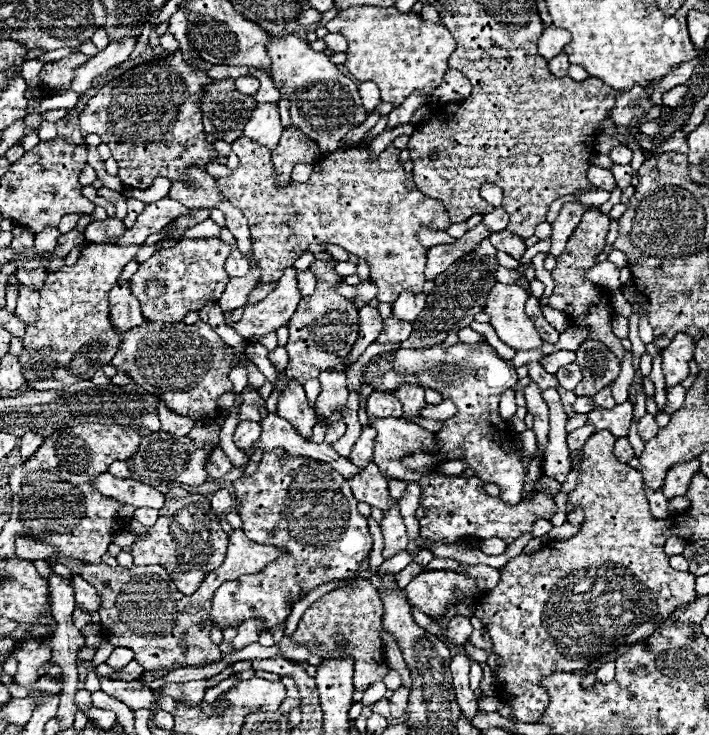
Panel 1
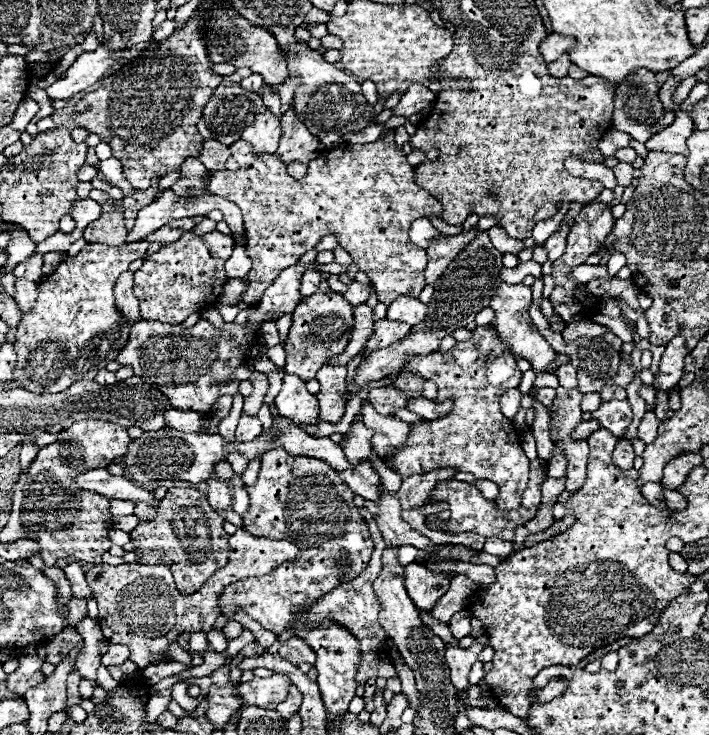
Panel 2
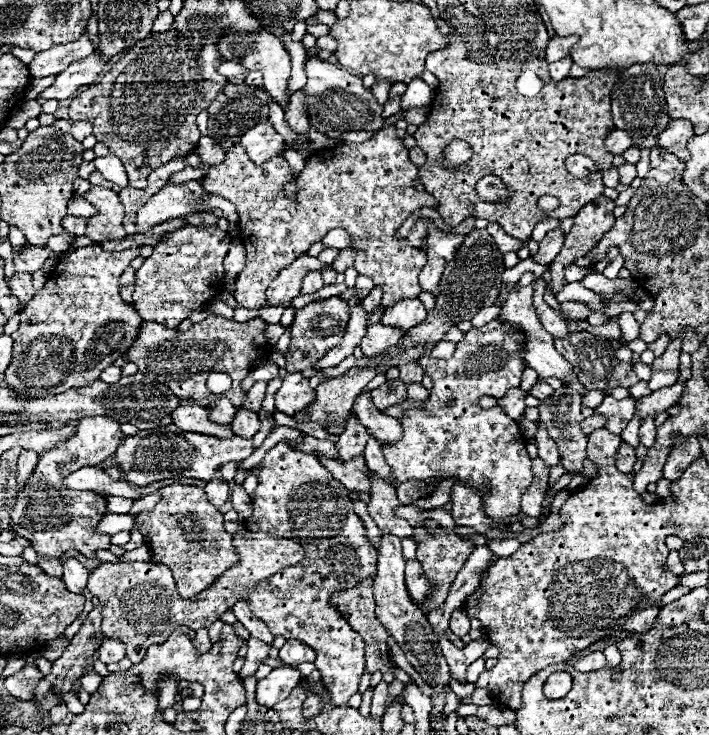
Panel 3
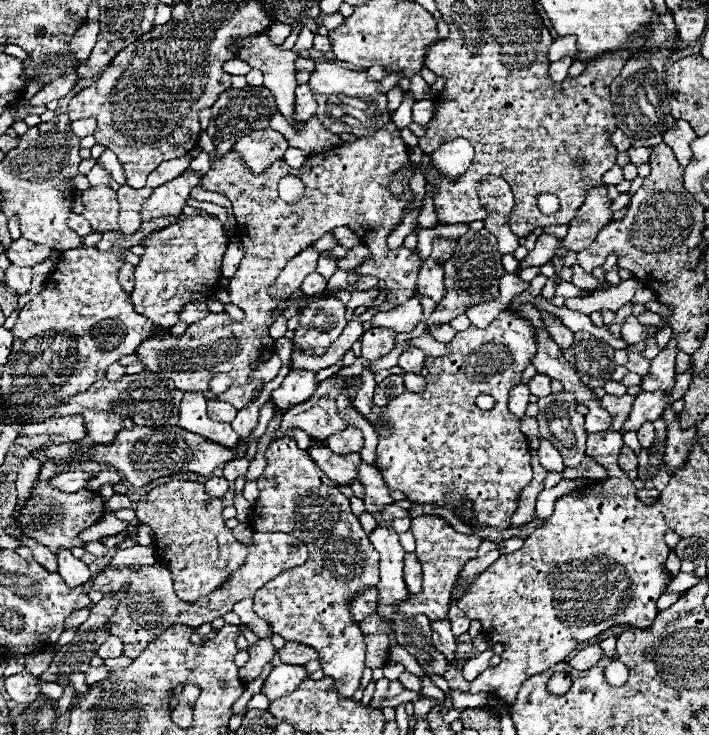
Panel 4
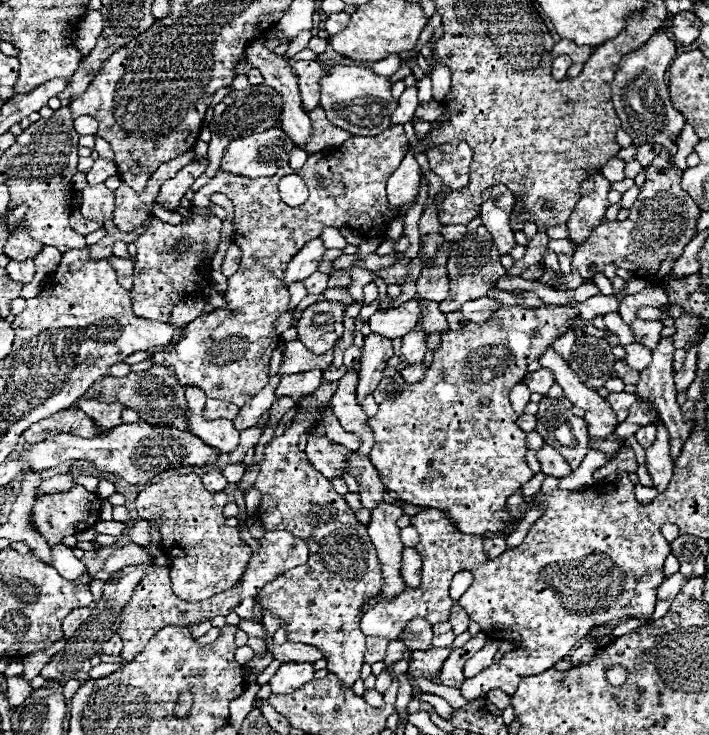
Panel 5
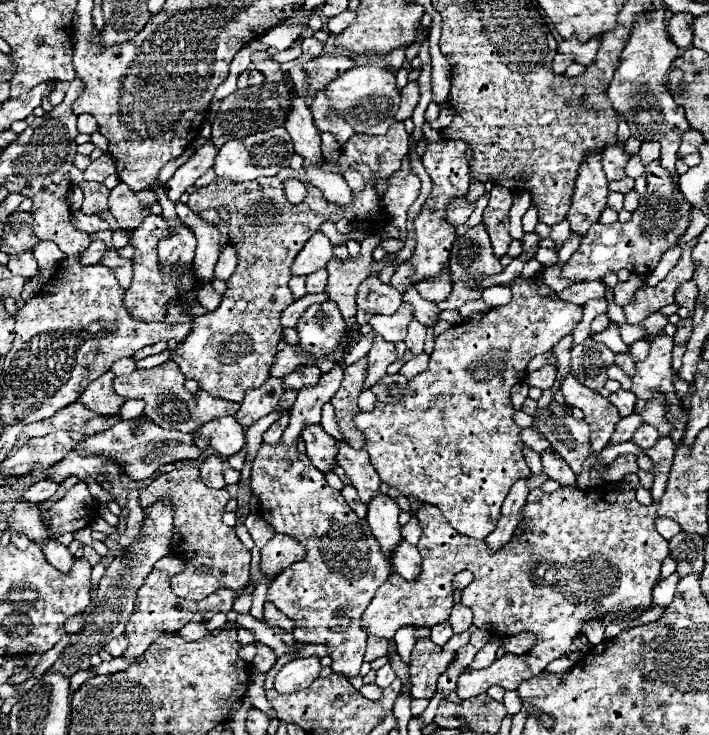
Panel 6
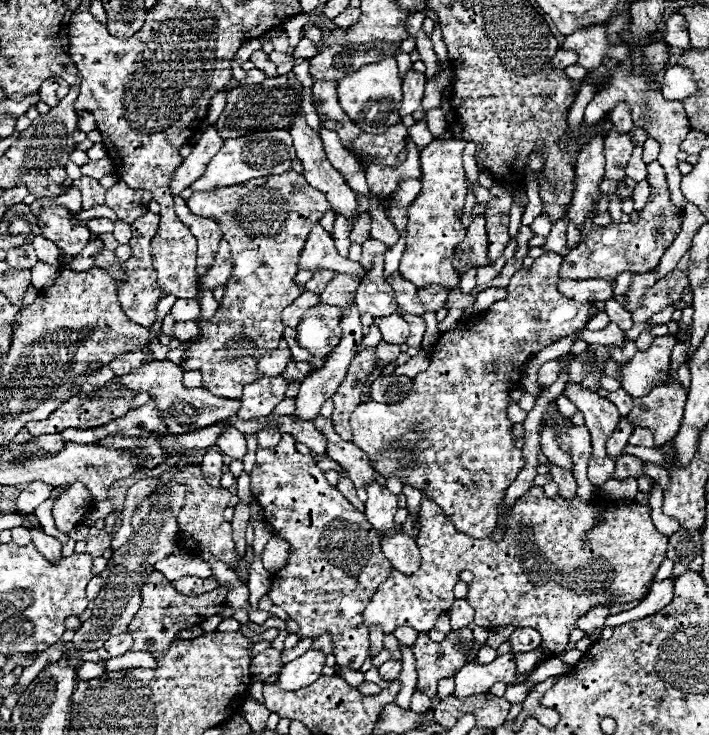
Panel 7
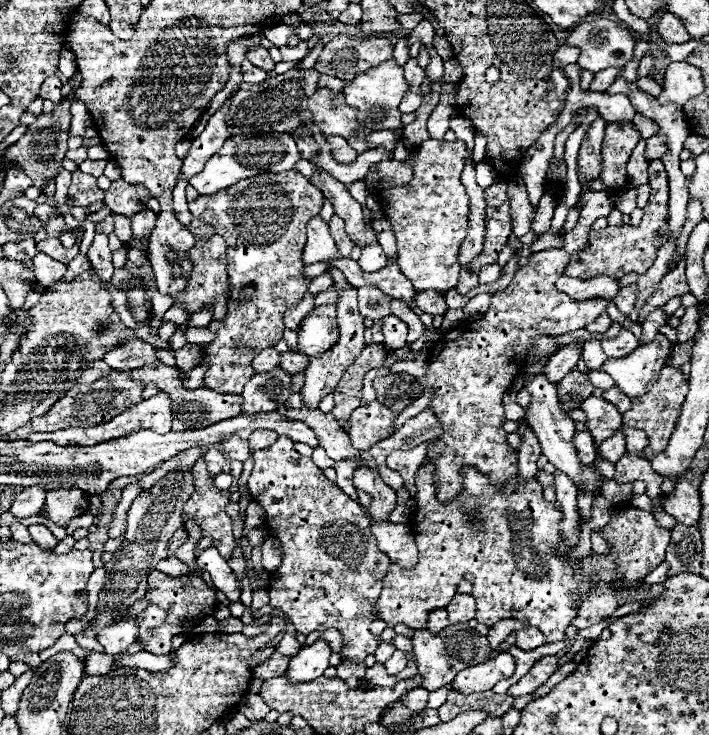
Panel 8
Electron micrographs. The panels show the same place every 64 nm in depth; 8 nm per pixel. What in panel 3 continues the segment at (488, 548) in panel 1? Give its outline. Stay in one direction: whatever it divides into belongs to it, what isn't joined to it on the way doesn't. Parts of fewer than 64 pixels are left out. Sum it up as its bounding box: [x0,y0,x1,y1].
[488,540,522,556]

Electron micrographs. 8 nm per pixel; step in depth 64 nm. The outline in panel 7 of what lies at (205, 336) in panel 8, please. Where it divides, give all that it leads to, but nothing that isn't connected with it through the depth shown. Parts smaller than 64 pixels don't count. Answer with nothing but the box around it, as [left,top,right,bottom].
[172,322,200,342]

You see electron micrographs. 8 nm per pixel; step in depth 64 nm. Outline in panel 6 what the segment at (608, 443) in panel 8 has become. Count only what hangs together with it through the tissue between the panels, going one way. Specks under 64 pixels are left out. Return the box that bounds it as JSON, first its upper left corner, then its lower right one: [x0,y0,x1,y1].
[610,414,644,446]

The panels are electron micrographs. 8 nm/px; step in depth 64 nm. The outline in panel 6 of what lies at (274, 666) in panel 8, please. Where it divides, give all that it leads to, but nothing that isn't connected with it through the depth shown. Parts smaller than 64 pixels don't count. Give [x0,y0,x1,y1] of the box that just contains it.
[250,642,276,674]

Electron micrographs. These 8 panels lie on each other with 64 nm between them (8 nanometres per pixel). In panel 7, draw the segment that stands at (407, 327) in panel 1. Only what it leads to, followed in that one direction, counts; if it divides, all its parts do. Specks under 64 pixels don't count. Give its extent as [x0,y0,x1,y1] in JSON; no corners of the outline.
[376,342,400,370]

